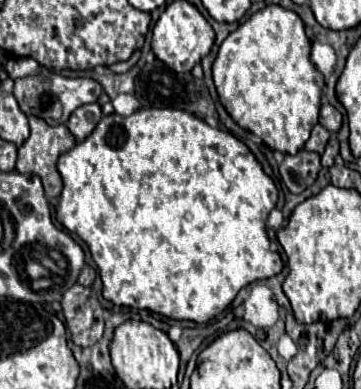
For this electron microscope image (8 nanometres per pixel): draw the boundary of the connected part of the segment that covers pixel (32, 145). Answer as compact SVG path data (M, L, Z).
M29 116L29 128L31 128L31 134L29 138L19 146L19 158L17 158L17 170L21 174L37 174L41 180L43 180L43 188L45 188L45 196L51 200L51 198L57 198L61 194L61 176L57 172L57 158L71 150L77 140L73 138L73 134L67 130L67 126L59 124L59 126L49 126L43 118L33 118Z

